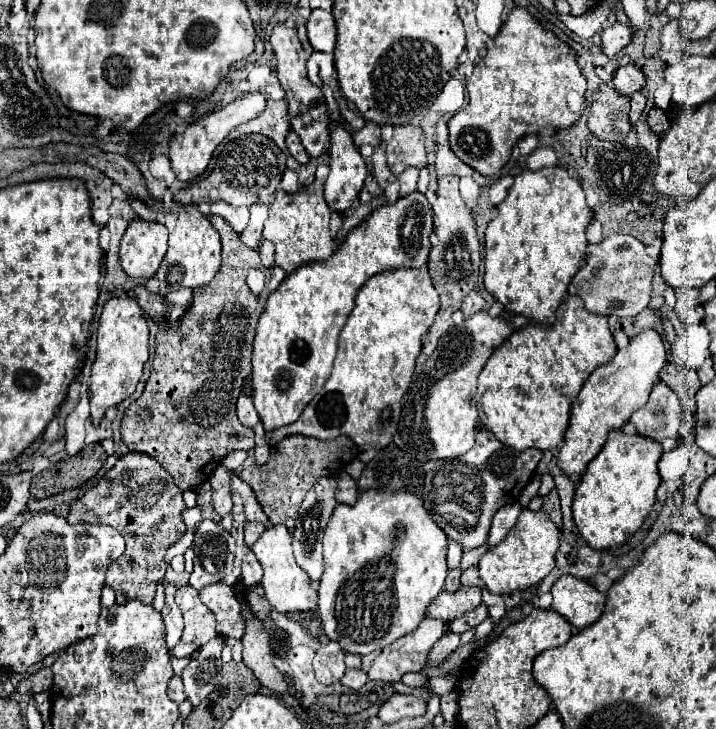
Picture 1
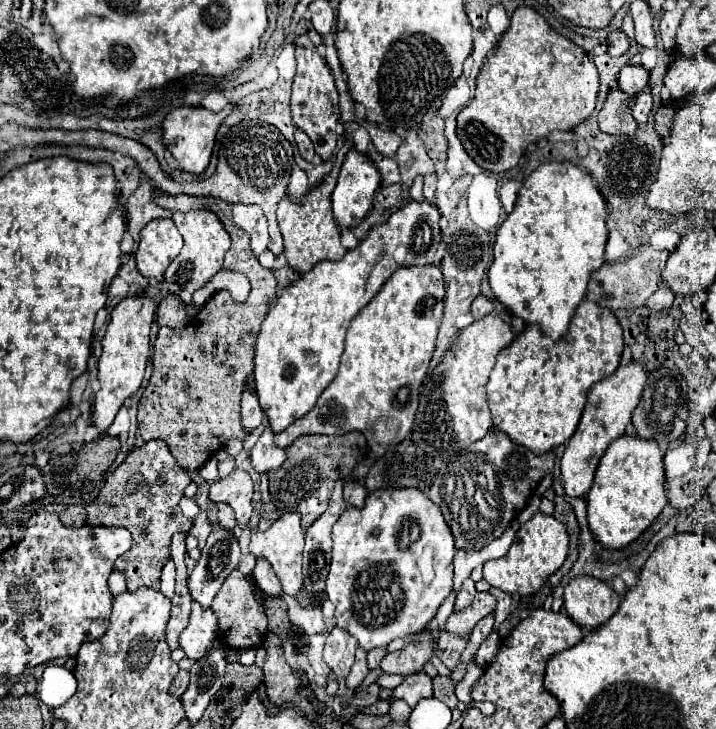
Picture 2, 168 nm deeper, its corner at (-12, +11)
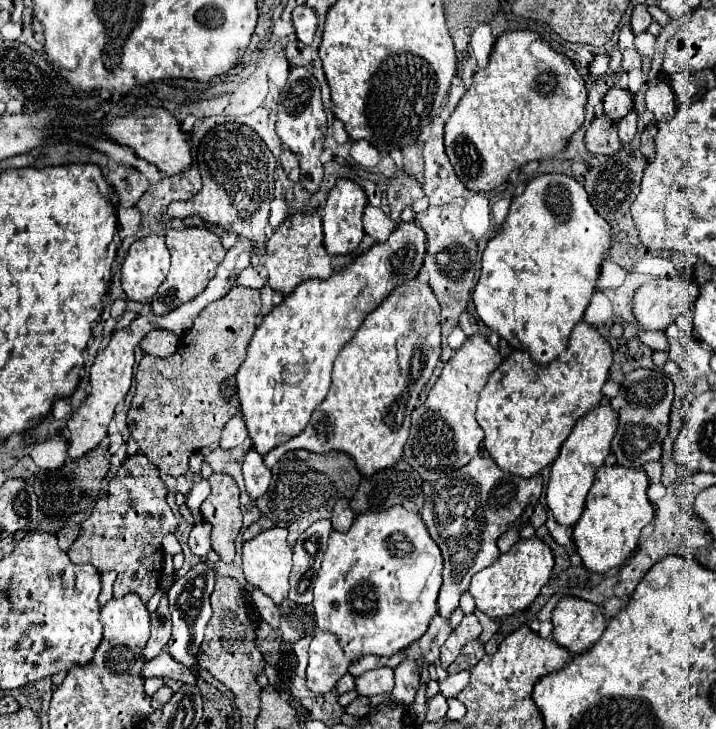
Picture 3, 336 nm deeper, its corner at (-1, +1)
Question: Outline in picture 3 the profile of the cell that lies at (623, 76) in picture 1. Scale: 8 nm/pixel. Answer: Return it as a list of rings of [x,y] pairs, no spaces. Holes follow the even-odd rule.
[[[613,87],[605,95],[603,105],[605,105],[605,115],[617,123],[633,109],[633,93],[625,91],[621,87]]]

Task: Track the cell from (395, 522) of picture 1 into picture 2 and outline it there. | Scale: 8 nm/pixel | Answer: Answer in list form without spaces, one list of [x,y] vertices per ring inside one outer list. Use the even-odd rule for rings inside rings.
[[[376,489],[366,497],[364,507],[346,507],[332,529],[332,563],[326,581],[326,595],[336,605],[336,625],[356,637],[366,651],[386,647],[398,637],[422,631],[436,615],[440,603],[452,589],[454,537],[440,507],[436,507],[420,489]]]

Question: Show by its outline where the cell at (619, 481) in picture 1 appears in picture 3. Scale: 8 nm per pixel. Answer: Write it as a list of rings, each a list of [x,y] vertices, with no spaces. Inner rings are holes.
[[[603,465],[597,469],[595,483],[587,495],[585,511],[573,525],[573,541],[583,565],[593,573],[607,573],[621,567],[639,545],[641,529],[655,517],[653,505],[647,499],[649,479],[643,469],[621,465]]]

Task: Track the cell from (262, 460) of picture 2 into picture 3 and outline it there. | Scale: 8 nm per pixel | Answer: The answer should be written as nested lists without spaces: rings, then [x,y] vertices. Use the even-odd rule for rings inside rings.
[[[249,451],[243,463],[243,475],[245,475],[245,487],[251,499],[259,499],[267,489],[271,481],[271,471],[265,467],[263,457],[257,455],[257,451]]]

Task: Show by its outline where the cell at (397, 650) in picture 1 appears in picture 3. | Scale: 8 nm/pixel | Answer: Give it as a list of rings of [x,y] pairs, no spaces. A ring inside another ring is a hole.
[[[381,667],[367,671],[355,679],[355,689],[363,697],[379,695],[379,693],[389,693],[393,689],[393,669],[391,667]]]

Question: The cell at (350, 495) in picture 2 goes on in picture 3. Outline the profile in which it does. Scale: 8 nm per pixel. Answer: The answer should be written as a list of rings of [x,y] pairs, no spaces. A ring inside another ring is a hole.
[[[339,499],[339,501],[335,503],[333,515],[331,515],[331,525],[333,525],[333,529],[345,533],[345,531],[349,531],[353,519],[355,519],[355,515],[353,515],[353,511],[351,511],[351,507],[349,507],[349,501],[347,501],[347,499]]]

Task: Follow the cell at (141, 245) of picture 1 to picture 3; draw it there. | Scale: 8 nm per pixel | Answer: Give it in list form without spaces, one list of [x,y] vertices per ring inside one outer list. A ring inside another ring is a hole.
[[[149,235],[135,241],[121,269],[121,287],[131,301],[149,303],[169,271],[165,237]]]

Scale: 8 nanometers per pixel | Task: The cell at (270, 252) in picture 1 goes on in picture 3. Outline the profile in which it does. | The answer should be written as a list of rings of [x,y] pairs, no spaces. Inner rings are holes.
[[[221,123],[213,127],[197,147],[199,173],[203,187],[187,201],[175,201],[167,207],[169,217],[201,217],[205,223],[223,227],[227,233],[251,241],[251,265],[257,267],[265,253],[265,225],[269,219],[269,203],[273,201],[275,157],[263,139],[247,125]]]

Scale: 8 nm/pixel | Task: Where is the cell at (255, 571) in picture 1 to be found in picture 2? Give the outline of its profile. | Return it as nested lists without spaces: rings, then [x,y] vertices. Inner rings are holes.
[[[260,557],[260,559],[256,561],[256,567],[254,567],[252,577],[254,577],[254,581],[258,583],[258,587],[260,587],[264,593],[268,593],[268,595],[282,595],[280,581],[278,581],[278,577],[274,575],[272,565],[270,565],[264,557]]]

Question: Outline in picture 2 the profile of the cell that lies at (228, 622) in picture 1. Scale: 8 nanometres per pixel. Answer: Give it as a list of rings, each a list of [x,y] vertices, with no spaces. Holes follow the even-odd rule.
[[[234,569],[226,577],[224,585],[220,587],[220,591],[214,597],[212,609],[214,609],[214,613],[220,621],[220,639],[222,639],[222,643],[226,643],[234,649],[262,645],[262,635],[268,631],[268,617],[264,613],[264,607],[256,601],[254,593],[252,593],[252,583],[238,569]]]

